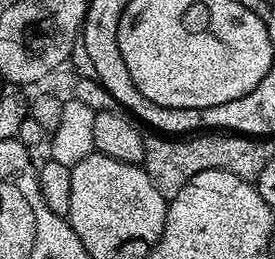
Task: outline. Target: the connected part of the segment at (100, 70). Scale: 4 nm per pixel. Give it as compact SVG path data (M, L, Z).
M85 17L81 28L80 44L86 49L86 54L91 60L93 75L110 92L110 96L114 96L117 105L138 119L143 125L148 124L156 129L153 131L166 136L184 136L188 133L193 134L203 130L213 131L216 113L210 108L209 112L203 115L201 112L195 113L192 110L187 111L182 108L165 108L154 104L152 100L147 100L146 96L138 91L134 80L130 79L126 62L122 57L122 52L118 49L118 38L88 38L88 19Z

